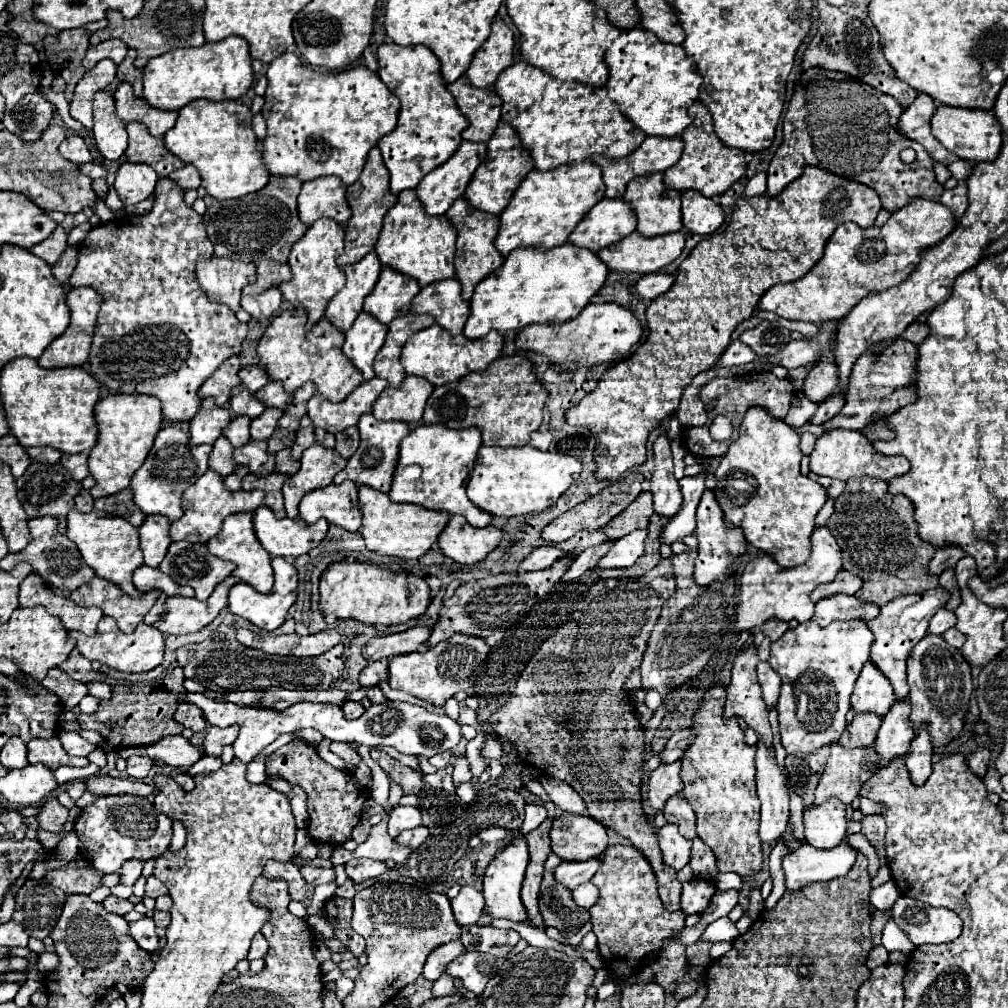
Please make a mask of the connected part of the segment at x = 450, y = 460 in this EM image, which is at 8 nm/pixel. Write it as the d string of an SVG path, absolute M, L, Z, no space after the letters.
M419 424L403 438L403 450L399 458L399 466L391 486L393 502L409 502L419 504L423 508L447 510L449 514L461 514L467 518L471 526L485 526L491 522L487 514L481 514L465 494L467 478L475 466L477 450L481 446L481 430L479 428L461 428L451 430L441 424Z

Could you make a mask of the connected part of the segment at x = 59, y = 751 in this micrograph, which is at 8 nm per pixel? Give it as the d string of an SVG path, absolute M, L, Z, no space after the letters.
M57 736L49 738L49 740L35 738L33 742L27 744L27 748L29 748L29 756L27 756L29 764L41 762L41 764L49 766L51 770L55 770L59 766L87 766L87 762L89 762L87 758L73 758L73 756L69 756L63 750L63 746L61 746Z

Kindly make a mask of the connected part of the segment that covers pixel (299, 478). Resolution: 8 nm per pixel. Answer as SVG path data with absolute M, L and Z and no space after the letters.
M313 444L303 452L301 468L297 474L285 480L283 496L285 496L285 510L289 518L299 514L297 506L299 500L317 488L325 488L333 482L333 476L347 466L347 460L337 454L337 450L325 448L321 444Z

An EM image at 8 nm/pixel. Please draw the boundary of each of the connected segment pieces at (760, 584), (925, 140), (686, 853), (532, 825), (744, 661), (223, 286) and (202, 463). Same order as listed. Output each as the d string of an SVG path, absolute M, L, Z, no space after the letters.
M817 528L811 536L811 556L805 564L781 570L769 554L755 556L747 566L745 572L739 578L739 606L737 606L737 622L735 632L741 634L745 630L753 630L755 626L765 624L767 620L797 620L807 622L813 618L813 602L809 600L809 594L815 590L817 584L833 582L837 572L841 570L841 548L837 546L833 534L829 534L829 528Z
M919 94L919 98L913 102L913 106L909 106L909 110L905 110L899 118L897 130L907 136L909 140L919 142L937 162L941 164L951 164L957 160L957 156L949 150L945 150L937 138L931 134L931 116L935 114L937 106L933 102L933 98Z
M673 824L663 826L657 830L657 836L659 836L659 846L663 850L665 864L669 864L675 870L681 870L683 866L687 866L691 856L691 842L679 834L677 826Z
M527 804L525 806L525 820L521 826L521 834L529 834L531 830L535 830L543 820L547 818L547 810L541 804Z
M751 646L749 650L737 654L731 670L731 684L727 686L727 702L725 702L725 718L743 718L747 726L751 726L759 736L769 742L771 748L771 726L769 726L769 710L763 702L761 686L757 682L757 650Z
M211 256L209 260L199 260L197 262L197 278L207 292L207 296L213 302L223 302L227 304L233 312L239 310L239 300L241 300L241 290L243 286L255 278L255 264L253 262L243 262L243 260L231 260L231 258L219 258Z
M175 426L163 428L157 434L155 444L153 444L145 464L137 470L137 474L133 476L133 482L129 486L133 490L135 504L145 514L163 514L171 522L181 518L183 516L181 496L187 486L191 486L201 474L207 472L209 454L211 454L211 446L207 446L207 444L193 446L189 442L189 434L185 434L181 428L175 428Z

